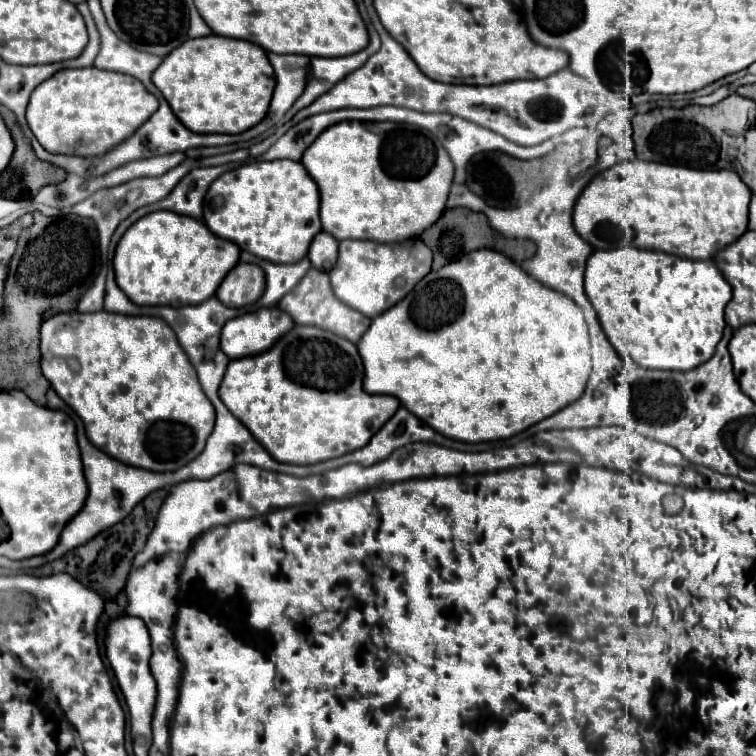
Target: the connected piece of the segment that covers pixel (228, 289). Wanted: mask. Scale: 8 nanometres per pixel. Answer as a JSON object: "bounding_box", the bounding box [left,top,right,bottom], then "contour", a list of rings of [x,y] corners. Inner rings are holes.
{"bounding_box":[216,264,264,308],"contour":[[[236,264],[216,290],[216,298],[230,308],[254,304],[264,292],[264,272],[256,264]]]}

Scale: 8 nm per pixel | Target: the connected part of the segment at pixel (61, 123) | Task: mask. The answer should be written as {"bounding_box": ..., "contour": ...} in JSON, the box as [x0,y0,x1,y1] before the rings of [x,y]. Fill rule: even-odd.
{"bounding_box":[26,68,158,156],"contour":[[[100,68],[58,70],[44,84],[36,86],[28,102],[26,120],[38,142],[54,154],[100,156],[120,140],[134,134],[154,112],[158,100],[144,84],[128,74]]]}

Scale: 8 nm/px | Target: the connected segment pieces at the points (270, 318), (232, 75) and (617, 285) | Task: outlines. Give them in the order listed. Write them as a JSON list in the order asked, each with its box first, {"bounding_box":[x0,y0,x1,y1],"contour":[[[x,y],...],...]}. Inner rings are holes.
[{"bounding_box":[220,306,294,358],"contour":[[[276,306],[258,308],[228,320],[222,328],[220,348],[228,358],[244,358],[260,354],[274,346],[274,342],[292,330],[294,320]]]},{"bounding_box":[152,36,276,134],"contour":[[[224,36],[192,38],[172,50],[152,74],[154,86],[168,100],[176,118],[200,134],[240,134],[260,124],[276,86],[266,52],[244,40]]]},{"bounding_box":[586,246,732,370],"contour":[[[622,246],[622,248],[614,248],[614,250],[596,250],[588,262],[586,262],[586,296],[592,302],[598,320],[602,324],[604,334],[608,336],[608,340],[612,342],[612,346],[620,352],[622,358],[630,358],[634,364],[642,366],[642,368],[654,368],[654,370],[692,370],[696,366],[700,366],[702,362],[706,362],[712,354],[714,348],[718,344],[718,340],[722,338],[722,330],[726,326],[724,322],[724,306],[728,304],[728,300],[732,298],[732,288],[726,282],[726,278],[718,272],[718,268],[714,266],[712,260],[688,260],[688,258],[680,258],[674,254],[666,254],[666,252],[656,252],[656,250],[640,250],[634,246]]]}]

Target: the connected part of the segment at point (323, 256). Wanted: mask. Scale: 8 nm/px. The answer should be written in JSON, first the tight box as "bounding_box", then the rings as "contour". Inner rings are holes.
{"bounding_box":[308,232,338,272],"contour":[[[318,232],[308,250],[308,258],[312,266],[330,272],[332,266],[336,264],[336,254],[338,254],[338,240],[332,238],[328,232]]]}

